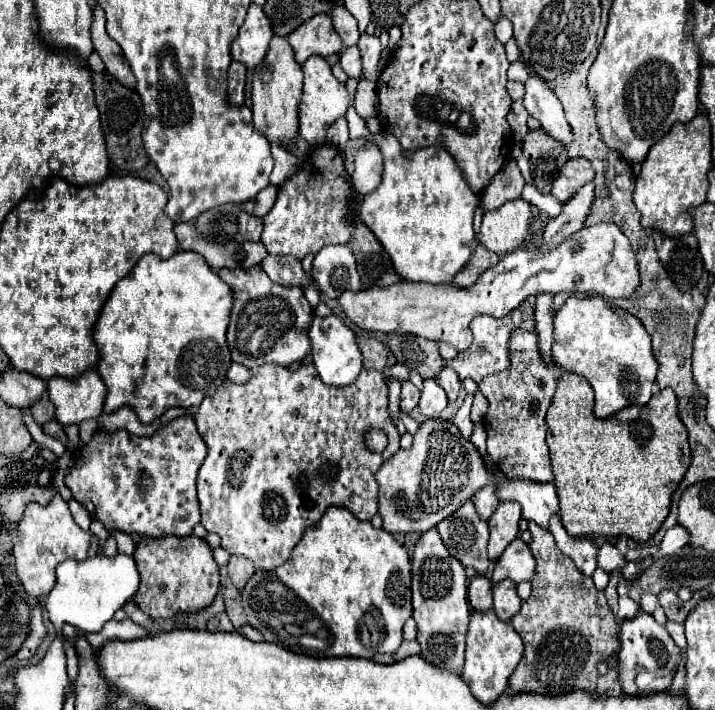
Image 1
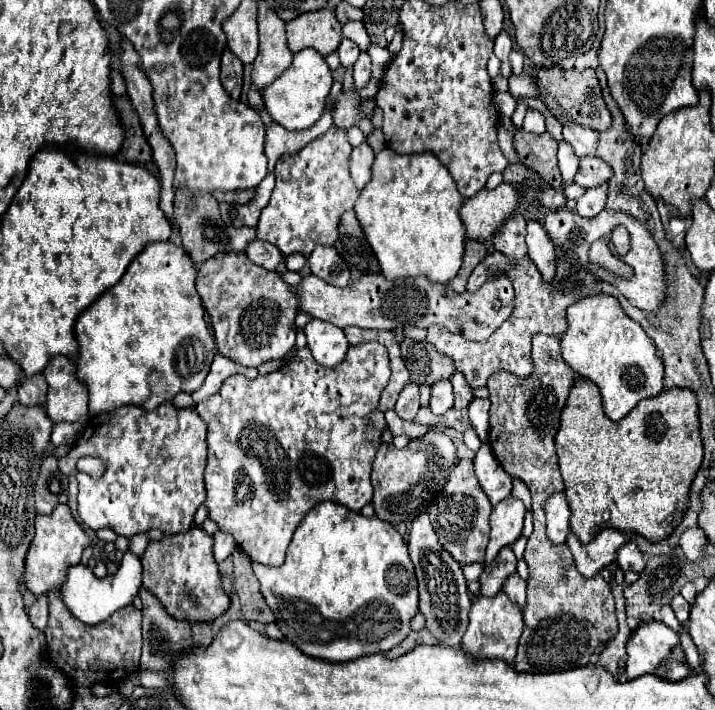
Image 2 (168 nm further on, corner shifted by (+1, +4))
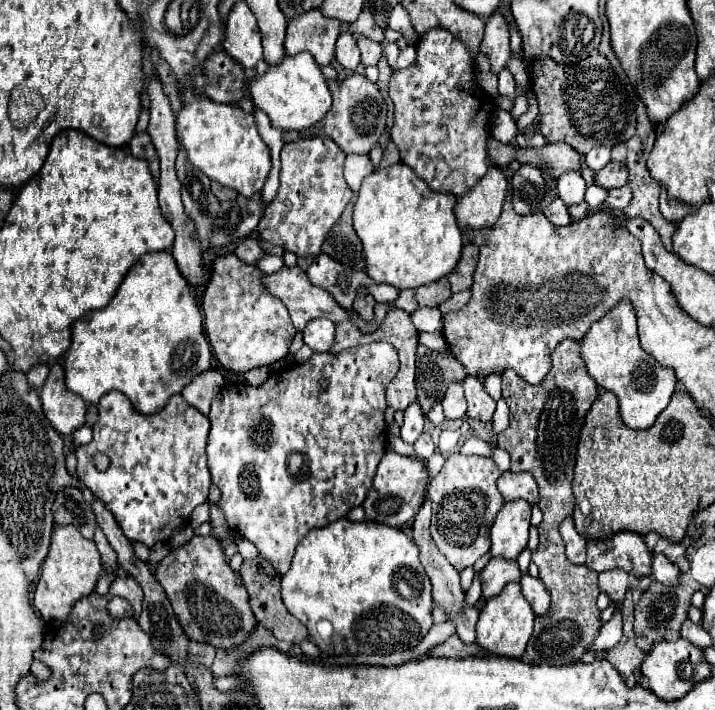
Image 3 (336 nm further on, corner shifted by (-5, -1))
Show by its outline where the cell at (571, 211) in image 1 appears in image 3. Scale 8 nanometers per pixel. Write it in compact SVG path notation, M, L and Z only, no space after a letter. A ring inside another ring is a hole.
M624 186L624 188L614 188L614 190L608 190L608 196L602 204L604 210L610 210L610 212L622 212L632 200L632 192L630 192L630 186Z

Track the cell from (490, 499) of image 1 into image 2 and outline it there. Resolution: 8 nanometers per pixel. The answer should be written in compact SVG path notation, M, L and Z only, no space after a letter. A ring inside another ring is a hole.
M484 443L480 447L480 451L474 457L474 467L476 467L476 475L478 481L484 489L484 493L490 497L492 505L500 503L504 497L510 495L512 491L512 477L508 473L504 473L504 469L498 465L492 449L488 443Z

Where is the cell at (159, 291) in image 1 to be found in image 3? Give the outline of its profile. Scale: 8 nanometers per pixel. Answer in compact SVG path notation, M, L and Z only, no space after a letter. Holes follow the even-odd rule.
M168 250L144 254L128 270L110 304L102 310L86 312L70 326L70 330L72 344L64 356L66 388L88 404L98 404L104 394L120 390L140 414L158 414L168 400L174 394L180 394L196 376L212 370L212 350L204 334L198 302Z

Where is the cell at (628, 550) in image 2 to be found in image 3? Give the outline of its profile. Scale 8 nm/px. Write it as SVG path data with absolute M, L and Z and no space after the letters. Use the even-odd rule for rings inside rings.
M652 554L652 580L662 582L662 584L676 584L680 576L680 570L666 560L666 556L662 554Z

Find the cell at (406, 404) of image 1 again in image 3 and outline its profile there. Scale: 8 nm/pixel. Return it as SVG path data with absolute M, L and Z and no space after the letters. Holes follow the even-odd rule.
M414 400L406 410L404 410L404 424L400 428L400 438L408 444L414 444L416 438L422 434L424 426L424 412L418 400Z

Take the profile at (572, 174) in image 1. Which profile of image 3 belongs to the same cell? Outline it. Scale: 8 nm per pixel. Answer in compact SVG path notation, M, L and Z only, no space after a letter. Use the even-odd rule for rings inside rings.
M608 162L608 166L604 166L602 170L594 172L594 184L612 190L612 188L622 188L626 186L628 178L628 170L624 162Z

